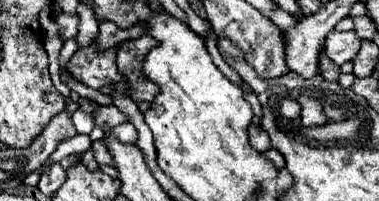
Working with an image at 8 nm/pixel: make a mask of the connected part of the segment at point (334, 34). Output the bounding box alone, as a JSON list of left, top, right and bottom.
[324,30,360,64]

